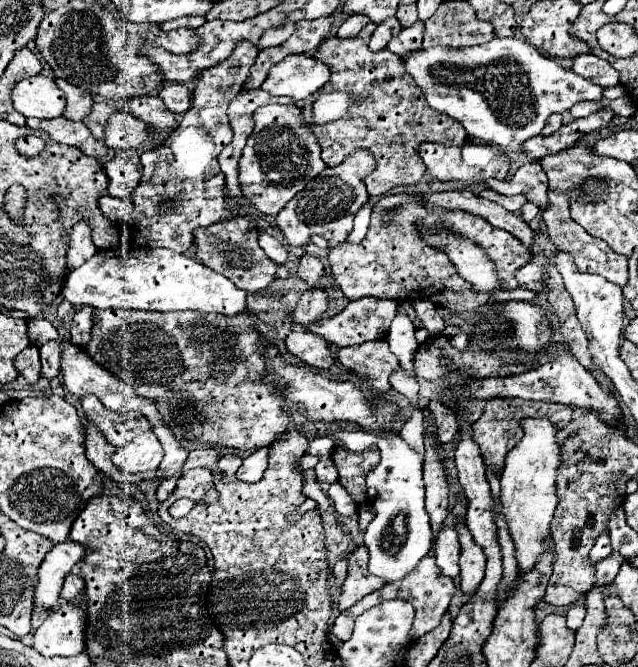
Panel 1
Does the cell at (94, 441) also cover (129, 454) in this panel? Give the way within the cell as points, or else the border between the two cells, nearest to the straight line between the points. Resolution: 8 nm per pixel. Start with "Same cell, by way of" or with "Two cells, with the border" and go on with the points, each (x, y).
Two cells, with the border (116, 450), (113, 454), (113, 462), (117, 465), (117, 468), (119, 468), (119, 470), (122, 470), (127, 474), (131, 474)

